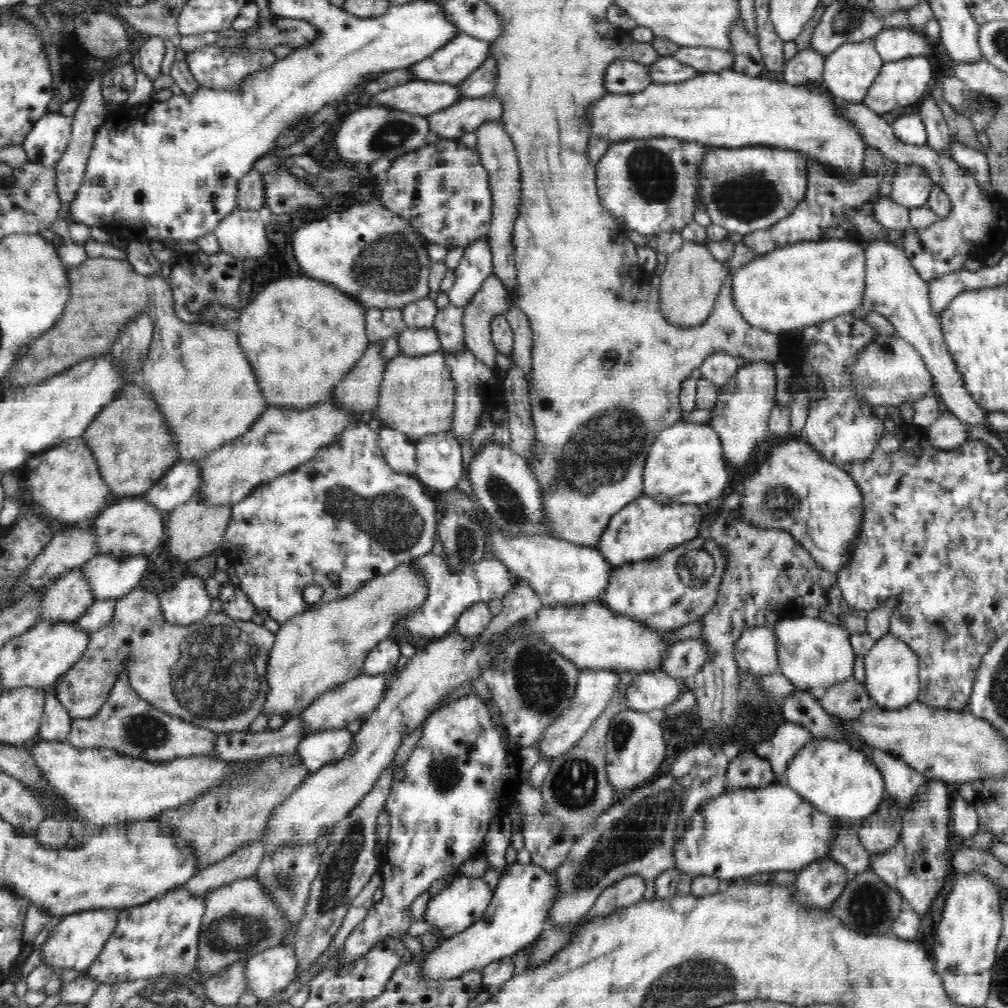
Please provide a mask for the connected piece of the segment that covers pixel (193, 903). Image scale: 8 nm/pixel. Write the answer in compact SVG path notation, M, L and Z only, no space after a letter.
M180 885L143 905L123 908L118 914L116 928L85 975L100 984L150 978L158 974L190 974L196 970L204 907L203 897L190 895Z

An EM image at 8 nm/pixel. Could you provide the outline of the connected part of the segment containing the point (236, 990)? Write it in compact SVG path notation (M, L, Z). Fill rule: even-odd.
M246 959L239 965L228 965L223 973L211 974L205 983L206 995L212 1004L227 1007L238 1005L246 986Z

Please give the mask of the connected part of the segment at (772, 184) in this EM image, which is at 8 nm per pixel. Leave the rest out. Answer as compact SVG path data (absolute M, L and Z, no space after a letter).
M750 145L744 146L744 148L711 147L710 152L706 153L704 164L700 166L699 199L702 208L709 214L711 224L722 226L728 233L738 233L746 236L758 230L768 230L781 218L788 216L796 208L798 202L804 198L807 187L808 164L808 158L804 158L804 154L792 154L792 149L768 150L768 147L764 145Z

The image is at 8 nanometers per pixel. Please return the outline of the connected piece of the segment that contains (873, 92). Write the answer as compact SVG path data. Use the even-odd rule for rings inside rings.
M918 55L885 62L883 68L880 69L879 76L875 78L870 89L868 89L865 106L882 116L882 112L890 112L892 108L898 108L898 106L907 107L908 104L917 103L926 94L928 84L932 80L933 64L930 64L931 60L931 56Z

